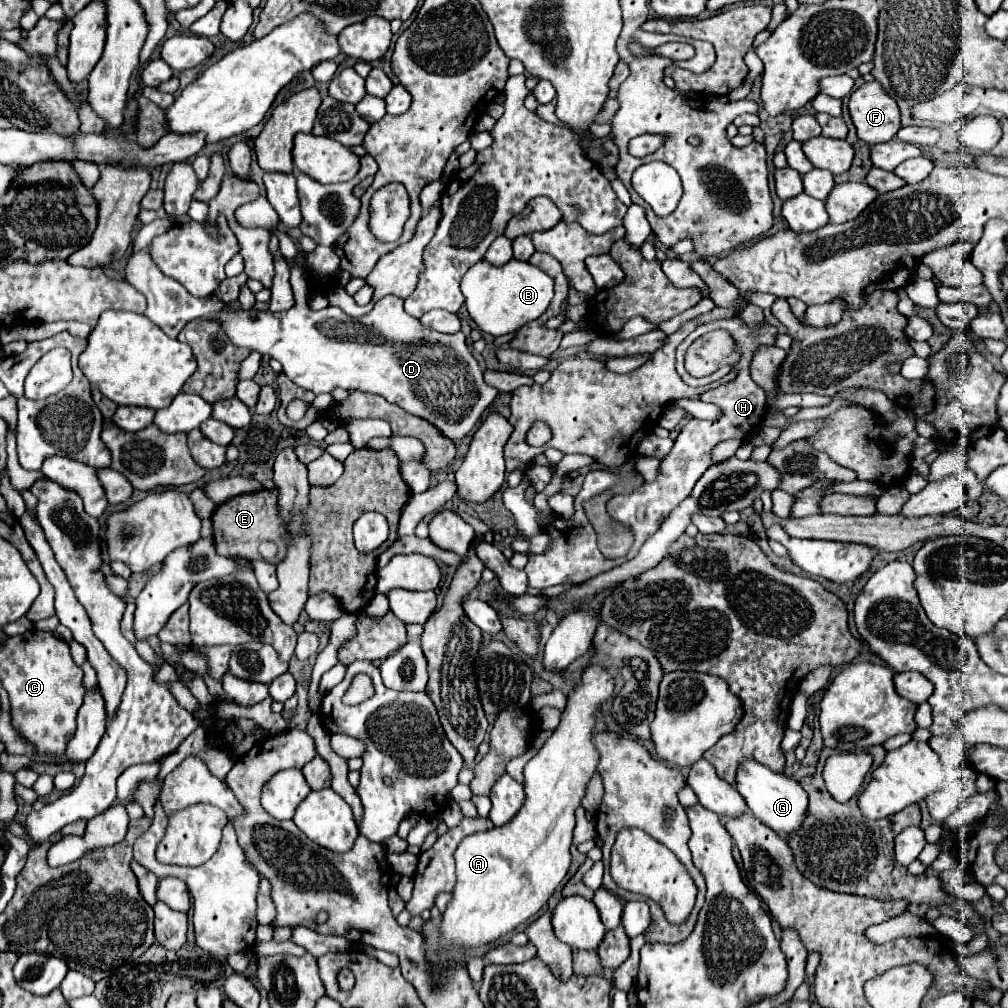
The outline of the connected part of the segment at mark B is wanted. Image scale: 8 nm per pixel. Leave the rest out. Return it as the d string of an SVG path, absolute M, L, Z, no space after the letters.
M483 259L463 275L461 291L465 295L465 307L477 327L483 333L499 337L519 331L519 327L547 311L549 301L553 299L553 279L527 261L511 259L509 263L495 267Z

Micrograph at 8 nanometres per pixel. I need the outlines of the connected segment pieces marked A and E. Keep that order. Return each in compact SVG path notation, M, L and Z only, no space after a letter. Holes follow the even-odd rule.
M589 665L581 683L573 685L559 727L525 765L525 803L505 827L465 837L455 851L457 885L443 913L441 933L445 949L467 949L493 943L501 935L533 917L567 875L575 809L581 805L591 777L597 773L593 729L603 703L613 697L613 675L601 665Z
M259 491L251 495L239 495L231 501L223 503L215 509L213 517L213 539L217 545L217 553L223 557L241 557L249 561L267 559L269 563L279 563L287 549L287 533L281 529L281 519L277 519L277 491ZM265 543L273 543L277 547L277 553L273 557L263 555L261 547Z

